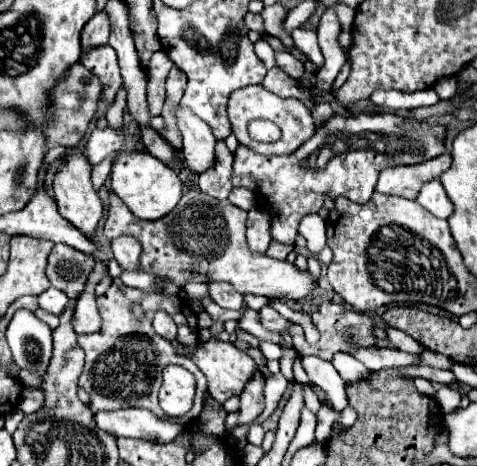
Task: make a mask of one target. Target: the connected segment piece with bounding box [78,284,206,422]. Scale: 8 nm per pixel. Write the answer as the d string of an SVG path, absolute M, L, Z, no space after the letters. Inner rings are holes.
M112 284L106 290L106 294L96 298L96 304L98 304L98 312L102 316L100 332L78 336L78 346L86 352L86 364L80 374L78 386L90 394L90 398L92 398L90 410L96 414L96 412L112 412L112 410L140 406L140 408L152 410L160 418L166 418L162 408L158 406L158 390L162 384L162 370L168 364L178 364L178 366L190 368L190 372L196 376L196 382L198 382L194 408L188 412L188 420L184 420L184 422L196 420L202 412L202 400L206 394L206 378L188 356L176 354L174 346L168 340L160 338L152 328L154 314L158 310L168 312L178 324L178 342L184 346L190 346L190 350L194 350L198 344L198 318L190 310L188 302L182 300L180 296L146 294L146 292L130 288L126 284L122 284L122 286ZM132 304L142 306L142 310L144 310L142 318L134 316Z

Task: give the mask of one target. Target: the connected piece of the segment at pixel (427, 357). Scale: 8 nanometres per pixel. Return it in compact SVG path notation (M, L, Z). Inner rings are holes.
M430 350L422 352L422 366L426 366L426 364L432 368L446 368L446 370L450 370L454 366L454 362L448 356L442 356L442 354L430 352Z

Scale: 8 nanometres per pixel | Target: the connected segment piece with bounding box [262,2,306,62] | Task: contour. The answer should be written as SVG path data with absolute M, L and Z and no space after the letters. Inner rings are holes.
M278 2L278 4L272 4L272 6L266 6L266 8L262 10L264 28L266 28L268 34L272 34L274 38L278 38L278 40L288 48L288 52L290 52L294 58L298 58L300 62L306 62L306 56L296 48L296 44L294 44L294 40L292 40L292 34L284 30L284 20L286 20L286 16L288 16L288 6L284 6L284 4L280 4L280 2Z

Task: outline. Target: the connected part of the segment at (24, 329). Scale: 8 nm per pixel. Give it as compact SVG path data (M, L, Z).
M18 310L8 326L6 340L20 368L44 378L52 358L52 330L32 312Z

